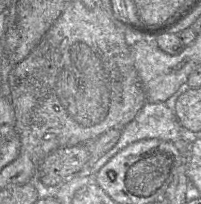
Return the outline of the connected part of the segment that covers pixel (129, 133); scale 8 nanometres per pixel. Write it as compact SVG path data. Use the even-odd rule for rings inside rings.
M146 101L134 119L123 128L117 143L87 173L96 176L115 154L135 141L155 138L174 143L185 134L174 111L166 103Z

